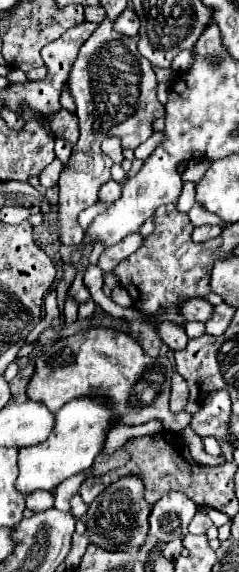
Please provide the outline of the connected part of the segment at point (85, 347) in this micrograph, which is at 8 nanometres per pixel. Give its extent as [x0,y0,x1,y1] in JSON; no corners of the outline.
[26,326,192,432]

